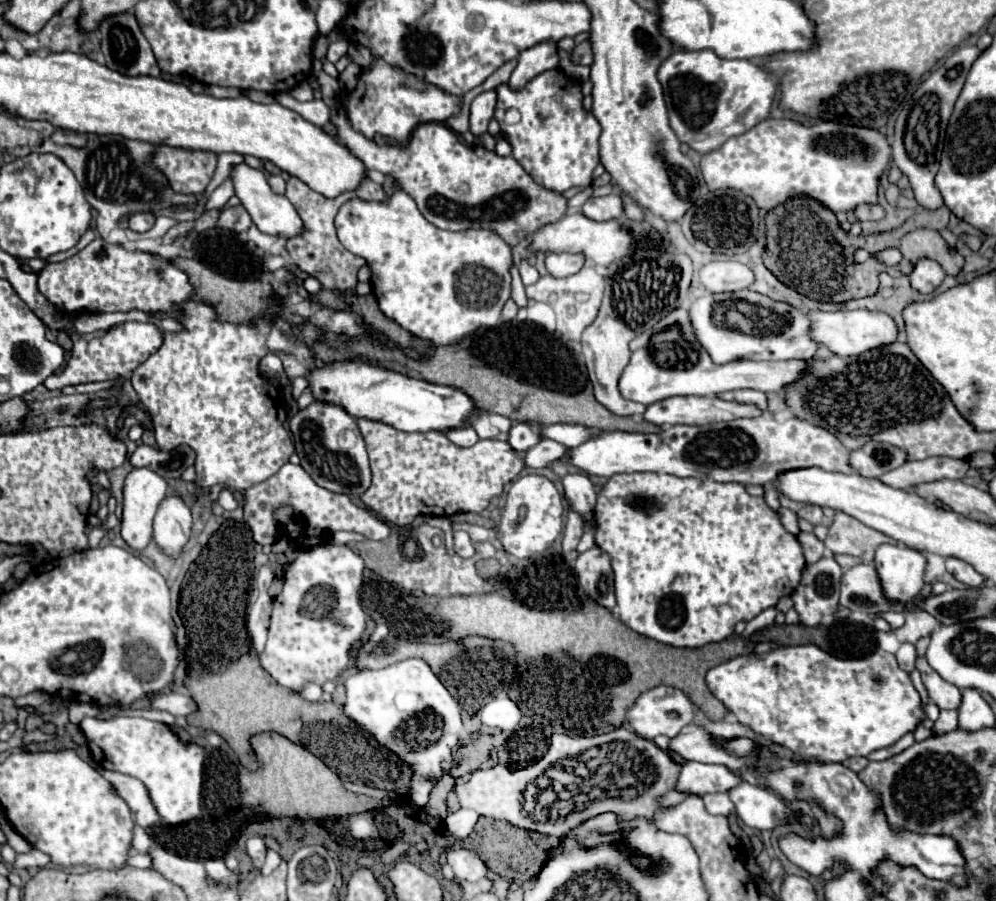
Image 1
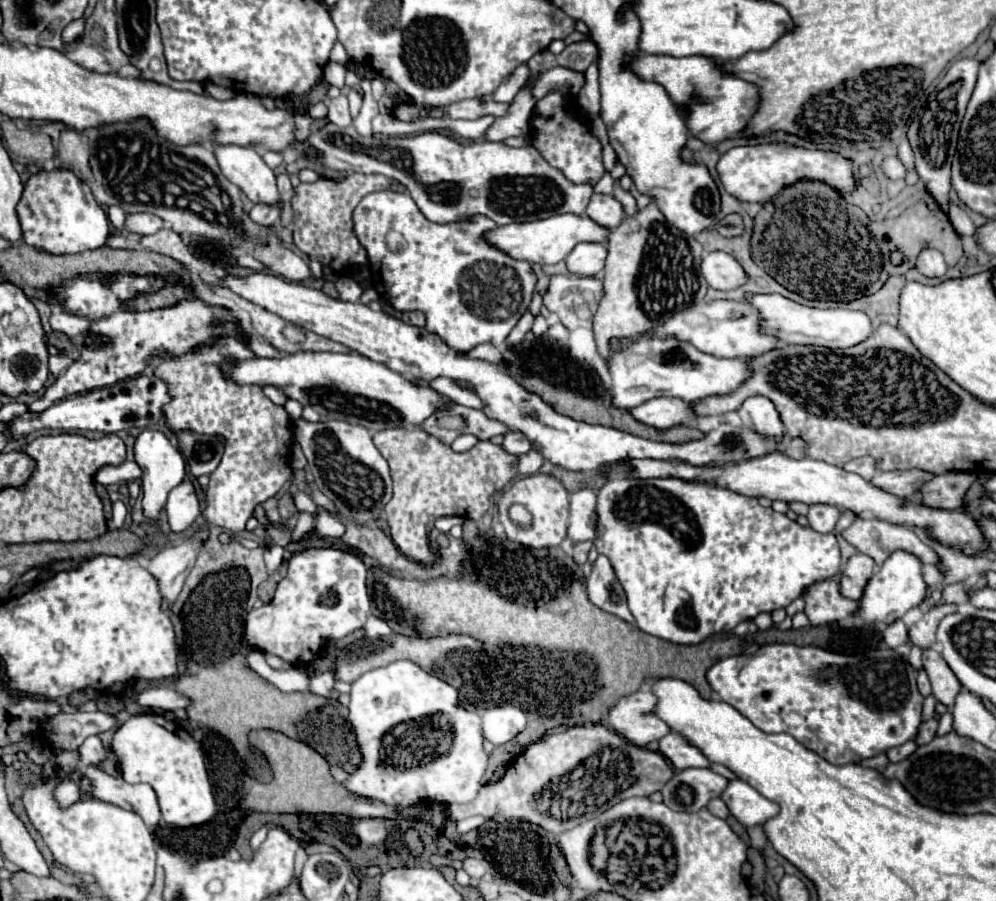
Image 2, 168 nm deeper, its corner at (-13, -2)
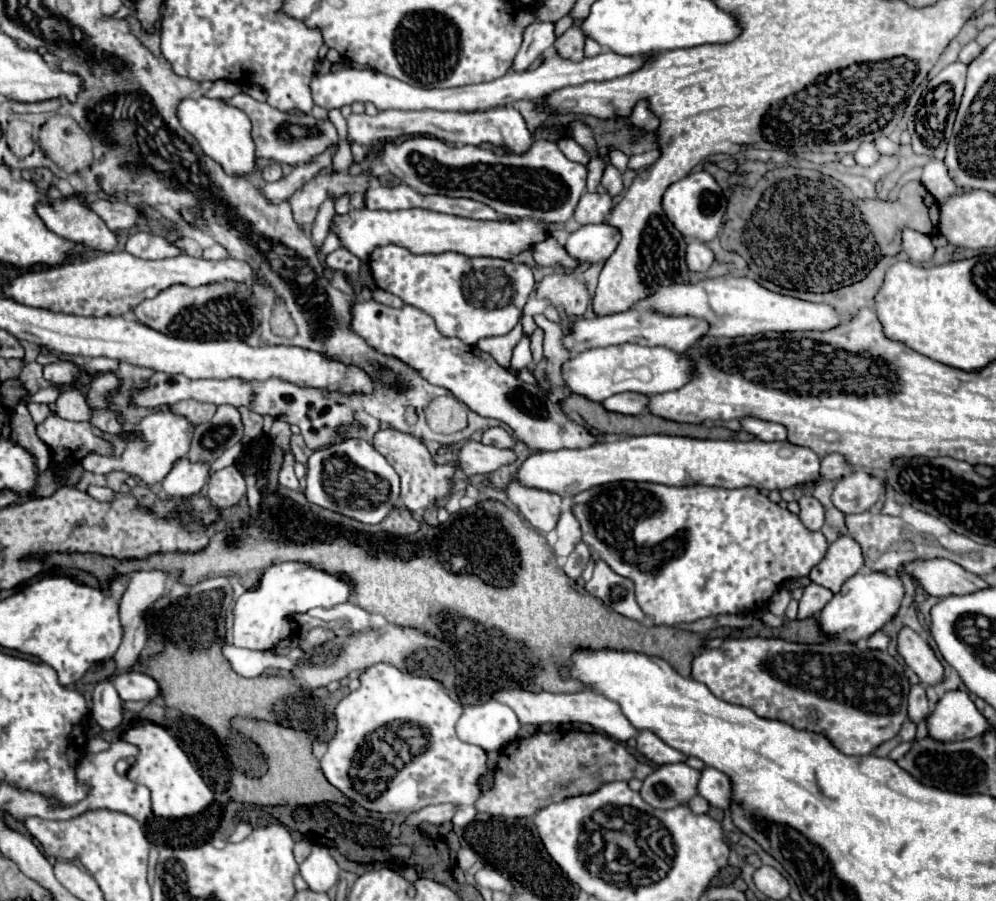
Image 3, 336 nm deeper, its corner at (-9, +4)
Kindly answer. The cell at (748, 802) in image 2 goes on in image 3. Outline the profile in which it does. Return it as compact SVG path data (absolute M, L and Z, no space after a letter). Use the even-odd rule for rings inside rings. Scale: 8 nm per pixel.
M704 768L700 770L700 780L696 792L710 802L710 806L726 808L730 800L730 780L726 780L726 774L718 772L716 768Z

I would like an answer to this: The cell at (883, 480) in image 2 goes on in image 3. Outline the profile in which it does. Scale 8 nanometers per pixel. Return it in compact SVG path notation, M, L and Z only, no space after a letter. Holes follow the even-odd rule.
M856 472L840 478L830 498L840 512L858 514L870 510L884 492L886 492L884 478L870 476L868 472Z

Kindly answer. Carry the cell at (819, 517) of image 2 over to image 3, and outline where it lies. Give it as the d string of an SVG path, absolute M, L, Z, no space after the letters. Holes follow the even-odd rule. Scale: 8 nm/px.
M802 496L798 500L800 504L800 520L808 530L820 530L824 524L824 508L814 496Z

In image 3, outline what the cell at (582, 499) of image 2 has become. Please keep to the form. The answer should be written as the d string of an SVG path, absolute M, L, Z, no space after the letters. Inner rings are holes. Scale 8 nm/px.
M570 510L562 512L562 516L558 520L558 526L556 526L556 532L558 532L558 540L554 544L554 554L558 558L566 558L576 548L576 544L582 540L580 538L582 532L580 532L574 516L570 516Z

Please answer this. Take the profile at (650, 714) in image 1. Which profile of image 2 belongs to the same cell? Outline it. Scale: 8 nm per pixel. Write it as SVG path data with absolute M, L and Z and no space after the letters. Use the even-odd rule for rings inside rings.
M642 688L630 696L624 696L610 710L604 724L636 746L648 746L650 742L660 740L672 732L672 728L656 716L656 704L656 694L650 688Z

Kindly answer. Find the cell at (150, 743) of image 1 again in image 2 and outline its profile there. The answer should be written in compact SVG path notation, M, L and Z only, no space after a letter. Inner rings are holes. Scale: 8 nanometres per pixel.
M160 714L132 716L114 732L112 750L126 782L146 782L154 788L162 816L172 826L198 826L216 814L202 746L178 724Z

